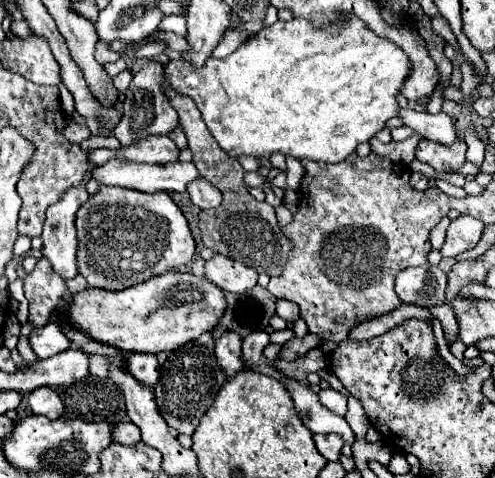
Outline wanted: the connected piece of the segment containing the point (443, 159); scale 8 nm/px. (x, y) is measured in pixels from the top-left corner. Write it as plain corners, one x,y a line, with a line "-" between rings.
420,140
416,148
416,158
434,166
438,172
458,172
466,162
466,142
456,140
452,146
442,146
430,140

